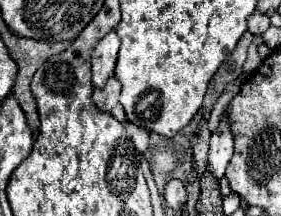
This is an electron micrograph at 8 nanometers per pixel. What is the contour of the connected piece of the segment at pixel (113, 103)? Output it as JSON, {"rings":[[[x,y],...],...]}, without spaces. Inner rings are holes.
{"rings":[[[115,76],[109,78],[109,82],[101,88],[101,90],[93,90],[93,102],[101,112],[109,112],[111,116],[115,116],[119,122],[127,122],[125,120],[125,112],[123,106],[119,102],[119,94],[121,94],[121,84],[117,82]]]}

